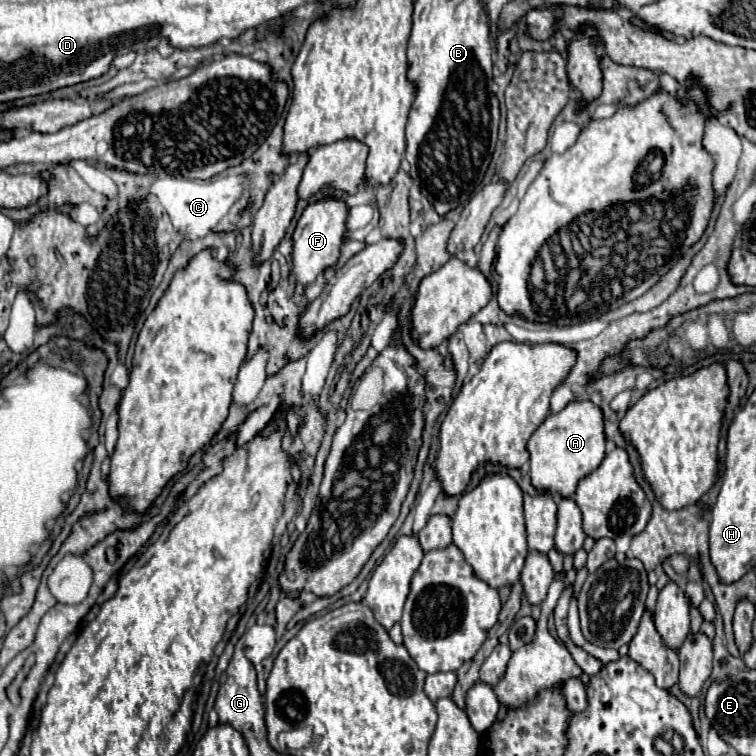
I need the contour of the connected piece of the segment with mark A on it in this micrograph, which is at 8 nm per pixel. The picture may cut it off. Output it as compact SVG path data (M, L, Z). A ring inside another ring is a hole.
M572 400L566 408L550 414L532 434L528 442L530 450L530 476L538 490L548 490L550 494L572 496L576 484L594 472L606 454L604 436L604 414L600 406L590 400Z

